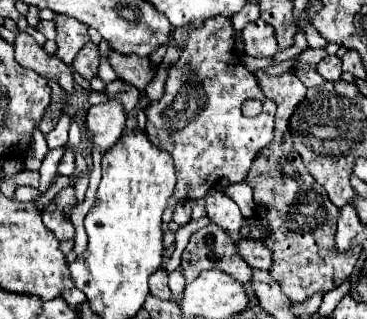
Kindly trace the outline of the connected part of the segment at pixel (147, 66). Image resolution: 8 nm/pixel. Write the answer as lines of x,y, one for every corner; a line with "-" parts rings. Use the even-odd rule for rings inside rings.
109,51
107,59
109,59
113,71
117,73
117,77
121,81
137,87
139,91
145,91
145,87
155,77
155,73
151,71
151,63
149,63
147,57
123,57
119,53

